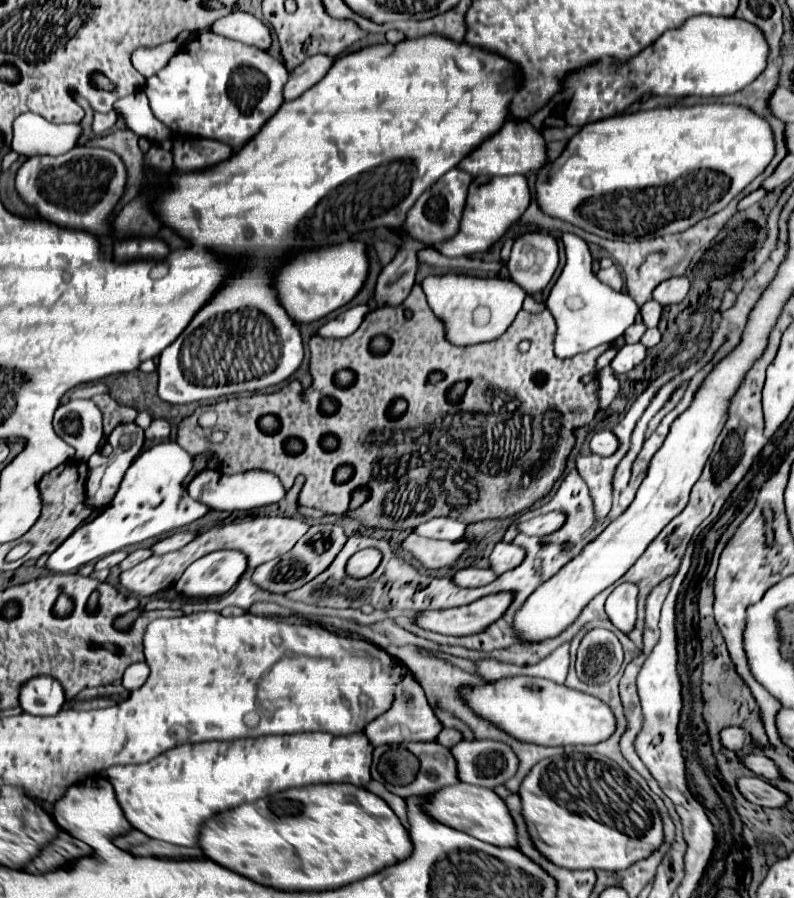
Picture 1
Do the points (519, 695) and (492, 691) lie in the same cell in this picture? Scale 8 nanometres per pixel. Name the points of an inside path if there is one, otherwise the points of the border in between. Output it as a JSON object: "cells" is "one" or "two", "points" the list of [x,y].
{"cells":"one","points":[[486,699]]}

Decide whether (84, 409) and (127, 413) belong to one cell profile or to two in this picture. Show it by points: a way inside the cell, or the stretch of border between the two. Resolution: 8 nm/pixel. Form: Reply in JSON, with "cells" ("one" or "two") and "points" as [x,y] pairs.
{"cells":"two","points":[[91,400],[95,403],[95,406],[97,406],[97,408],[99,408],[99,410],[101,411],[104,435]]}

